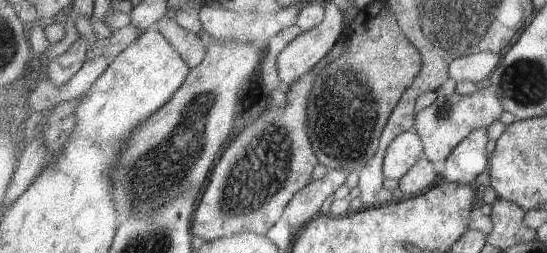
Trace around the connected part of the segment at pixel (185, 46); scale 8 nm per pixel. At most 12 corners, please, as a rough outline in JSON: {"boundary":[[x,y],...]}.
{"boundary":[[166,16],[156,27],[191,68],[205,60],[198,34]]}

